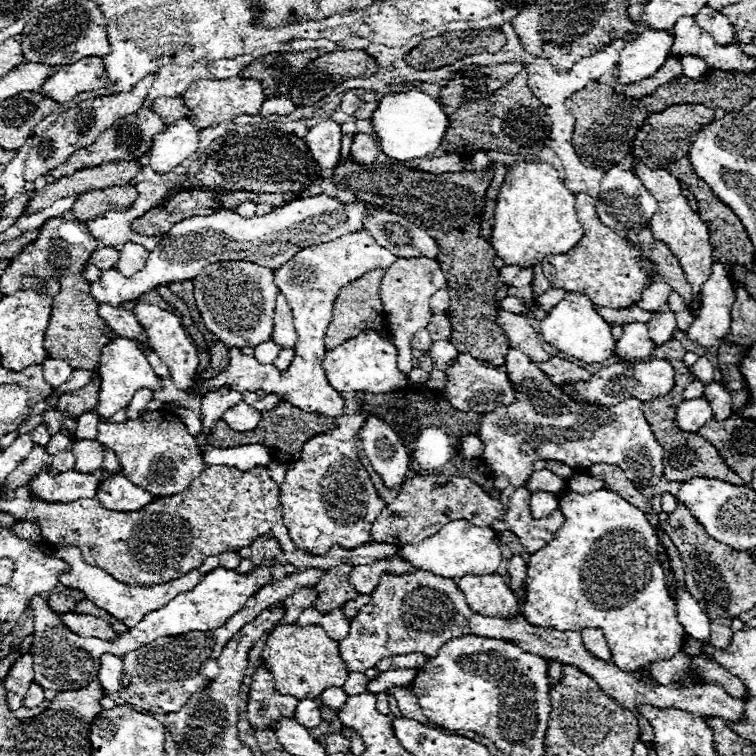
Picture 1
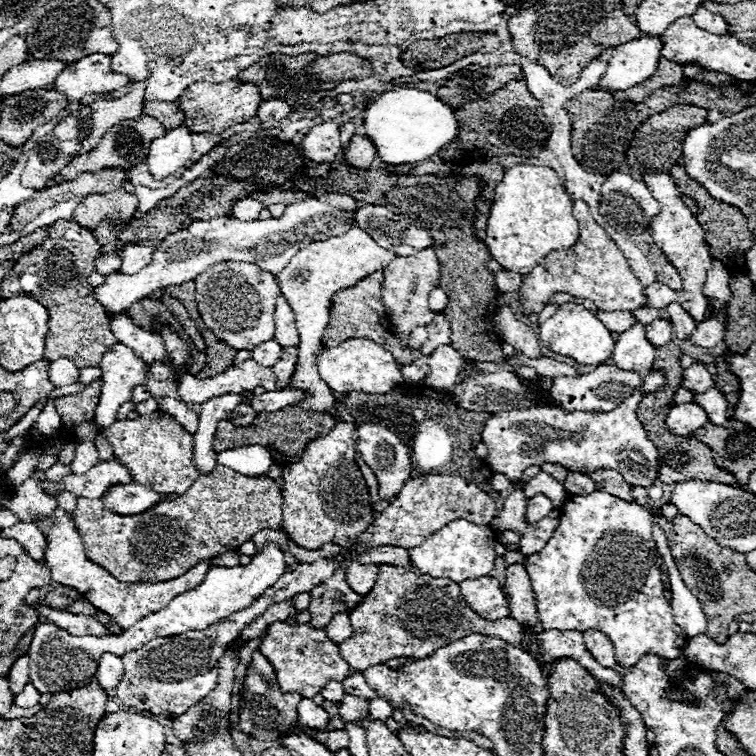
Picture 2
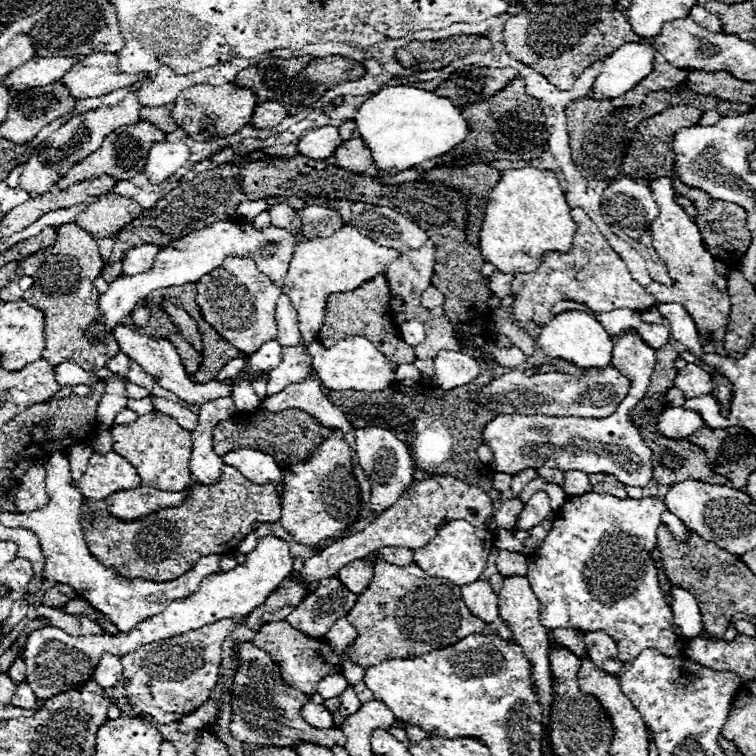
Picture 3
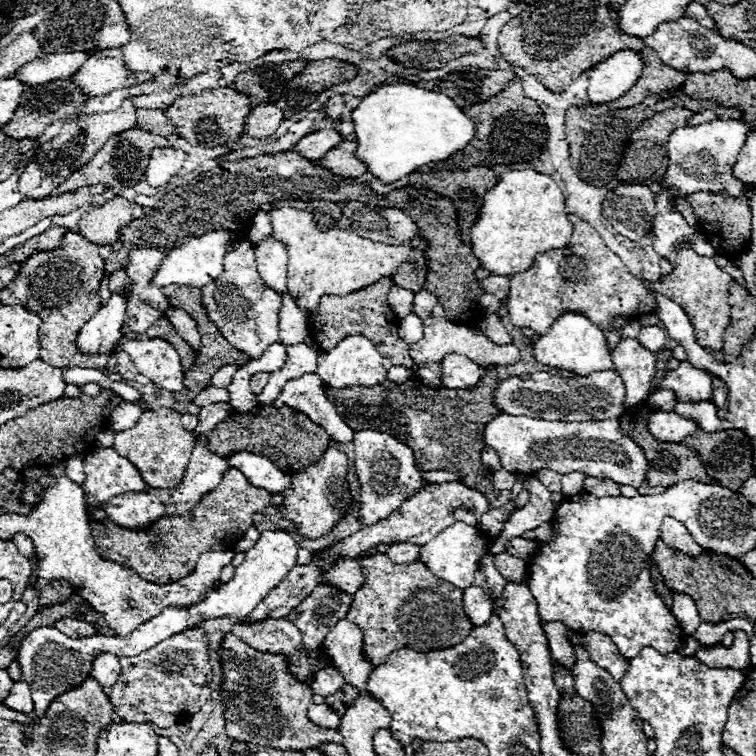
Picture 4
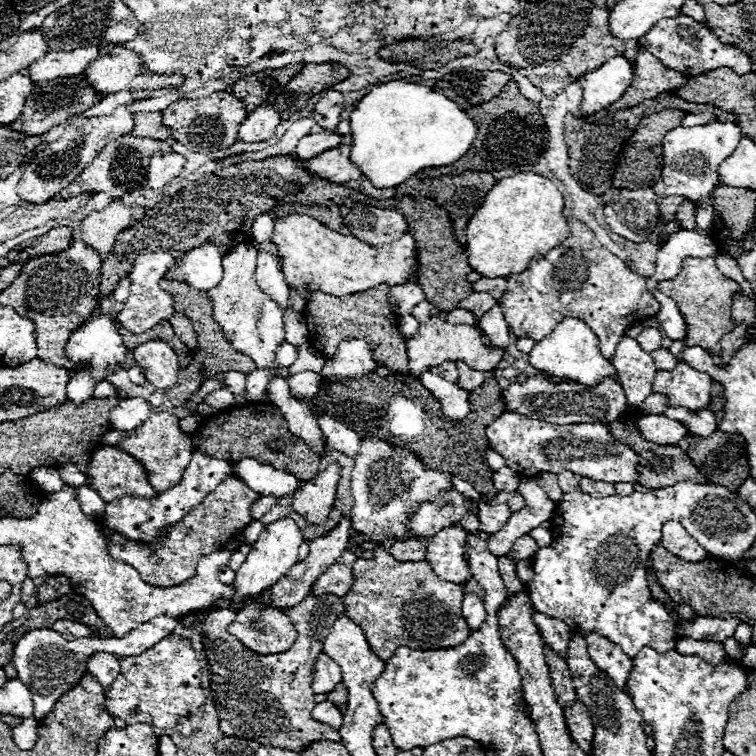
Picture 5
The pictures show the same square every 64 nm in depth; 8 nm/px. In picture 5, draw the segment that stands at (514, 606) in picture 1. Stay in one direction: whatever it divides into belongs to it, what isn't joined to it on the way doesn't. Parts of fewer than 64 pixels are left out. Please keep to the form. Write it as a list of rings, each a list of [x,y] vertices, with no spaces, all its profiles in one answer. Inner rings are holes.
[[[468,592],[468,594],[464,596],[464,602],[462,602],[462,612],[464,612],[464,618],[468,620],[470,630],[480,628],[480,624],[486,620],[484,600],[482,600],[478,594],[474,594],[474,592]]]

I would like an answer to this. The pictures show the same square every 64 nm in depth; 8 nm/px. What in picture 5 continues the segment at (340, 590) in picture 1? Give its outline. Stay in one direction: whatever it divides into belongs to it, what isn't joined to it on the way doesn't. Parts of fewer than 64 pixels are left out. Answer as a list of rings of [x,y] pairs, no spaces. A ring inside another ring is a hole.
[[[334,594],[308,596],[296,608],[290,608],[286,614],[298,628],[300,636],[296,644],[282,654],[256,654],[248,650],[242,642],[236,640],[226,630],[226,624],[234,620],[234,612],[188,612],[184,614],[182,624],[192,622],[194,618],[206,618],[204,634],[206,638],[206,656],[212,666],[212,692],[216,710],[220,716],[220,730],[226,736],[240,736],[248,740],[256,740],[258,744],[272,744],[274,748],[292,748],[292,752],[302,752],[310,742],[330,740],[340,742],[338,730],[328,728],[312,720],[314,690],[312,690],[312,666],[318,654],[322,652],[322,644],[330,634],[330,628],[346,612],[344,598]],[[278,712],[278,714],[266,714]],[[248,726],[248,728],[240,728]]]

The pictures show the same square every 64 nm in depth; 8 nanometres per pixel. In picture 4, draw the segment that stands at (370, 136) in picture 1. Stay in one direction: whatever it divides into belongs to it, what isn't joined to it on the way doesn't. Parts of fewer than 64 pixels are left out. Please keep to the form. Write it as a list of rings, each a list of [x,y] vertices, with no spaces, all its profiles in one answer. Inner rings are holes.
[[[344,140],[340,146],[332,148],[316,164],[324,164],[324,168],[328,168],[330,172],[336,172],[338,176],[358,178],[366,172],[366,164],[356,158],[356,140]]]

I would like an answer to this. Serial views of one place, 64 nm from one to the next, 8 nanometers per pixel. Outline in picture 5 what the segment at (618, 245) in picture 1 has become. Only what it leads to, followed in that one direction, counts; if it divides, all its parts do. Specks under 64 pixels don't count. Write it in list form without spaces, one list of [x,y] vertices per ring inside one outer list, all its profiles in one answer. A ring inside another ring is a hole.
[[[570,216],[568,224],[570,224],[570,238],[564,240],[564,244],[560,244],[558,248],[550,250],[546,256],[532,260],[528,270],[524,270],[522,274],[512,274],[508,278],[506,294],[498,302],[500,302],[500,308],[504,312],[510,332],[516,334],[518,338],[534,338],[536,342],[542,340],[544,336],[548,336],[552,332],[554,324],[560,322],[560,318],[576,316],[576,318],[584,320],[590,328],[594,328],[594,332],[600,340],[600,350],[610,360],[618,342],[622,340],[626,328],[632,324],[638,324],[640,320],[644,320],[648,316],[656,316],[660,304],[646,290],[646,278],[634,274],[618,256],[608,252],[602,246],[602,242],[596,238],[596,234],[584,222]]]

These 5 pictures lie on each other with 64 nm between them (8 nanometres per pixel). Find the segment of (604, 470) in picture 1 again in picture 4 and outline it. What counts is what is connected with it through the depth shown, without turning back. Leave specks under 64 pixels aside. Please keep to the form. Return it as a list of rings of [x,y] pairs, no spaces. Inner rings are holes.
[[[586,476],[584,490],[592,492],[596,496],[620,496],[620,484],[616,484],[610,478],[596,478],[596,476]]]

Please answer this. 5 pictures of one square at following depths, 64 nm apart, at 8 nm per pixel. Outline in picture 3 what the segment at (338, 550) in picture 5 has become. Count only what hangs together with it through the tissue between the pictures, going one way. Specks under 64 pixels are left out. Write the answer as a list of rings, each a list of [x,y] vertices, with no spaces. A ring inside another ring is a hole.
[[[286,578],[278,590],[274,590],[264,604],[260,604],[246,620],[246,626],[252,632],[258,632],[262,624],[272,620],[284,620],[298,604],[300,600],[310,592],[310,588],[298,586],[290,578]]]

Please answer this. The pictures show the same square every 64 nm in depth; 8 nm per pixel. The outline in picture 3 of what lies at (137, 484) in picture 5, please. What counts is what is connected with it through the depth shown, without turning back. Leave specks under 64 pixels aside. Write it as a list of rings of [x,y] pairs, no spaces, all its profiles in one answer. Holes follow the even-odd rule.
[[[116,452],[106,456],[94,454],[82,478],[72,480],[84,498],[106,500],[112,492],[140,486],[140,478],[132,464],[128,464]]]

